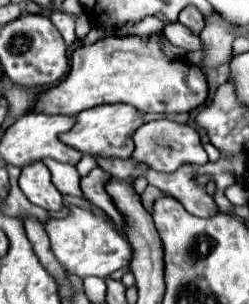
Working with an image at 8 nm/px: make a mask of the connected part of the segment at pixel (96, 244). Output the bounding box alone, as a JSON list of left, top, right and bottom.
[42,207,132,279]

